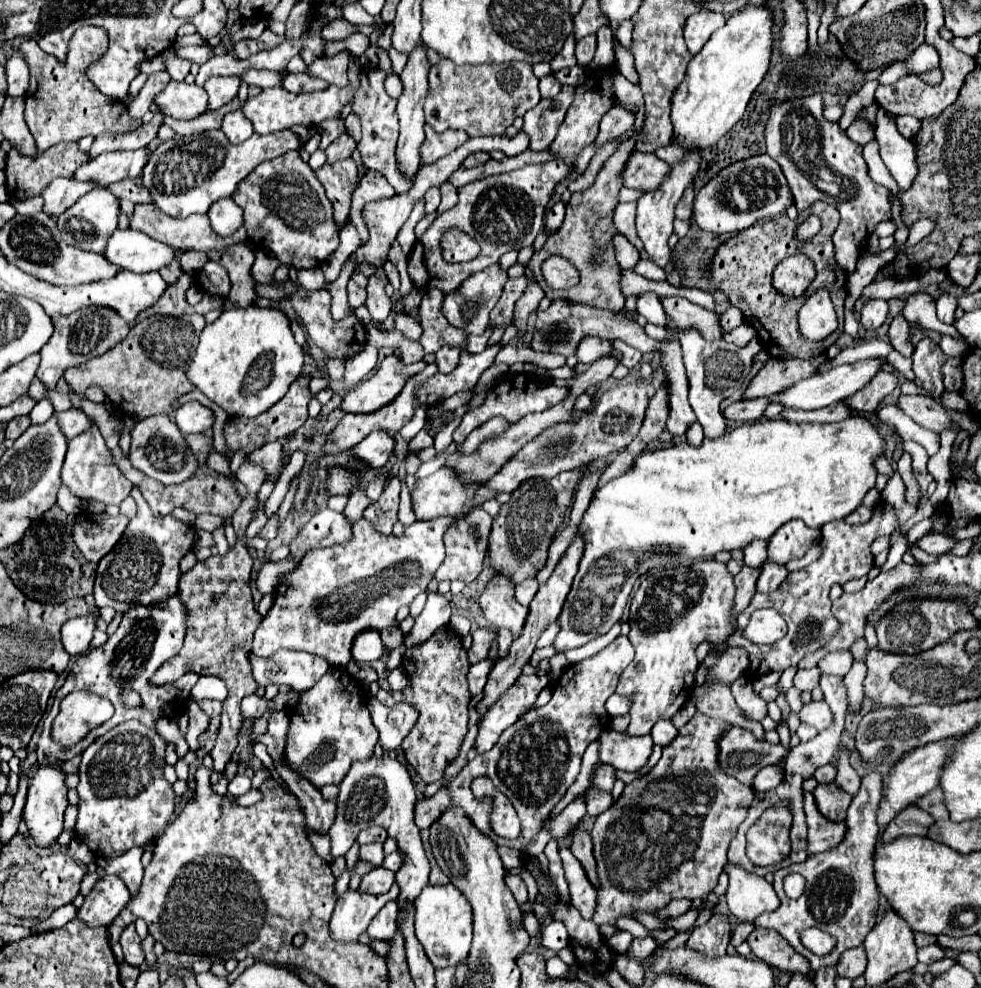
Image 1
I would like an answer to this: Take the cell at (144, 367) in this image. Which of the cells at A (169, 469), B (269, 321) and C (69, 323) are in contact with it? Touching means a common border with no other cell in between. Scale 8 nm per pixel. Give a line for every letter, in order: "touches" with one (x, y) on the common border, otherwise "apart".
A: touches (156, 414)
B: touches (192, 357)
C: touches (98, 355)

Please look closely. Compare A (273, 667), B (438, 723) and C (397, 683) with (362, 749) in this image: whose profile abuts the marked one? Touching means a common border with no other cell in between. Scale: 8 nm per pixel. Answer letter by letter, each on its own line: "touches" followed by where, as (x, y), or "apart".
A: touches (315, 682)
B: apart
C: apart

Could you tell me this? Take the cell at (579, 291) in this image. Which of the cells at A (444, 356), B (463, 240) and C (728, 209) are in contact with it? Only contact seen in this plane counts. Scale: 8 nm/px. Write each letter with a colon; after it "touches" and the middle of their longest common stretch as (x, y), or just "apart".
A: apart
B: apart
C: apart

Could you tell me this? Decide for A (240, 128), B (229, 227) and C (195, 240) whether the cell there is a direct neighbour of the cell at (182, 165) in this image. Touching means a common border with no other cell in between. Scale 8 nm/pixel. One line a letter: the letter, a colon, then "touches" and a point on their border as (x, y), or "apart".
A: touches (234, 143)
B: touches (215, 201)
C: touches (177, 216)

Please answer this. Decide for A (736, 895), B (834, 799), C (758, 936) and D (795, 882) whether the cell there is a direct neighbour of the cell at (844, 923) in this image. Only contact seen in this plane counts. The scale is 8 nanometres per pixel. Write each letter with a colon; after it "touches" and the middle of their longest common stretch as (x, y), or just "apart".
A: touches (775, 908)
B: touches (847, 808)
C: touches (789, 945)
D: touches (784, 889)

